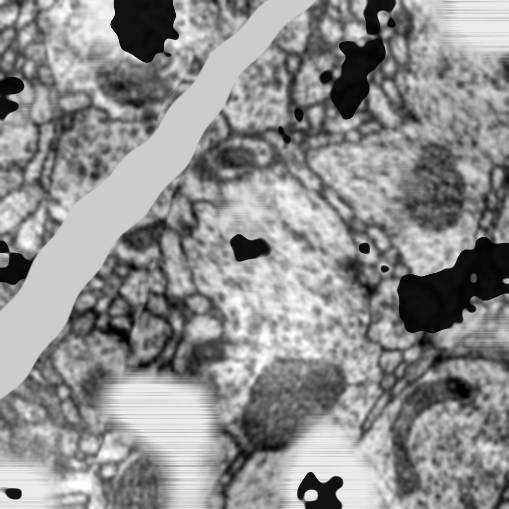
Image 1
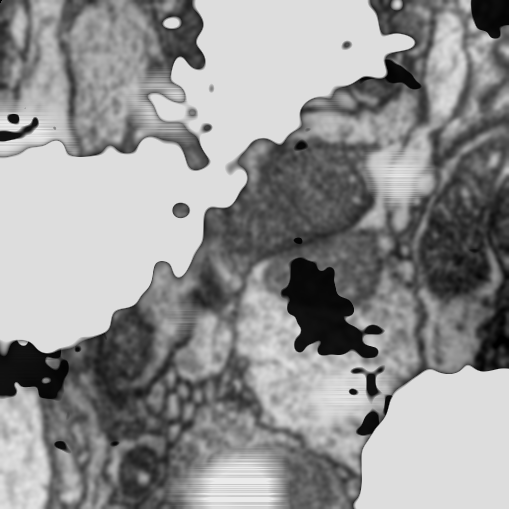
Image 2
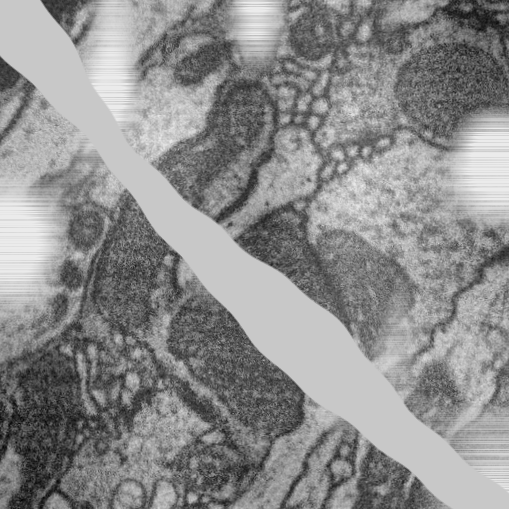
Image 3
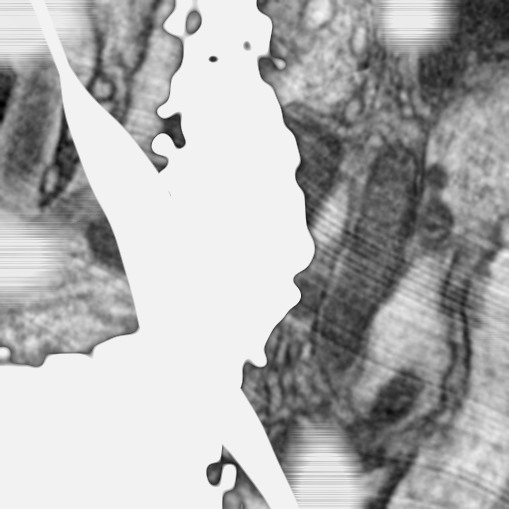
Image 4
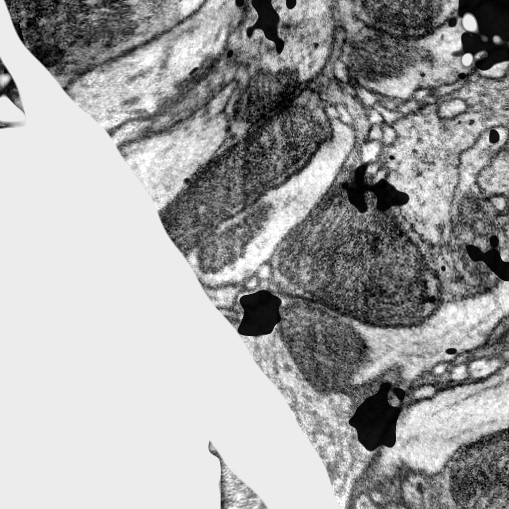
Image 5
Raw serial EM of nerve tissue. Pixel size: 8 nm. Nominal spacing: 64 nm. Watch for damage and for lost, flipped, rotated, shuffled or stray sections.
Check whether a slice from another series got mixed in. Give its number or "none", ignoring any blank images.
1

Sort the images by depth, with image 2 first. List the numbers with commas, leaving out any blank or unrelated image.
2, 3, 4, 5

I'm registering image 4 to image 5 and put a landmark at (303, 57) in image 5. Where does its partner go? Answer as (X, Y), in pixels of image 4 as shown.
(445, 156)

